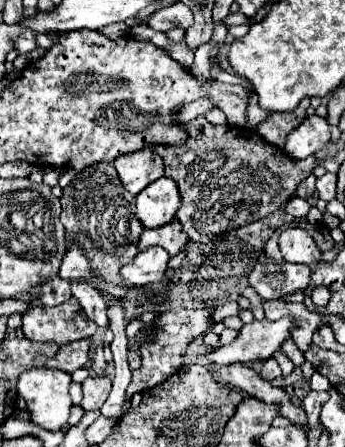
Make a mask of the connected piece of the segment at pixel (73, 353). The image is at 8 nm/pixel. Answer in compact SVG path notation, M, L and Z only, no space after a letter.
M89 339L71 341L71 343L62 346L54 357L48 359L45 363L45 367L73 373L75 369L79 369L79 367L83 367L83 365L87 363L89 345L91 345Z

